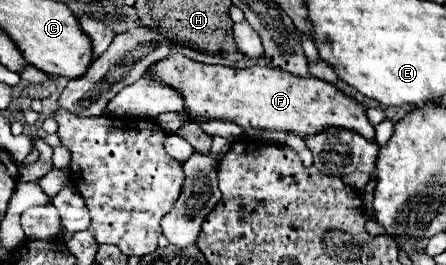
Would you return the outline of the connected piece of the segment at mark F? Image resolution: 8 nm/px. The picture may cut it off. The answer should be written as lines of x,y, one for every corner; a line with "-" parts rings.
177,53
175,59
171,57
155,63
153,67
149,67
147,73
177,89
185,99
185,111
189,111
191,115
209,119
229,119
245,131
289,131
303,139
307,139
309,135
317,135
323,129
337,127
355,131
365,139
375,141
375,127
369,123
365,107
357,99
347,97
337,87
317,77
297,77
283,69
259,65
247,69
205,65
191,61
181,53

